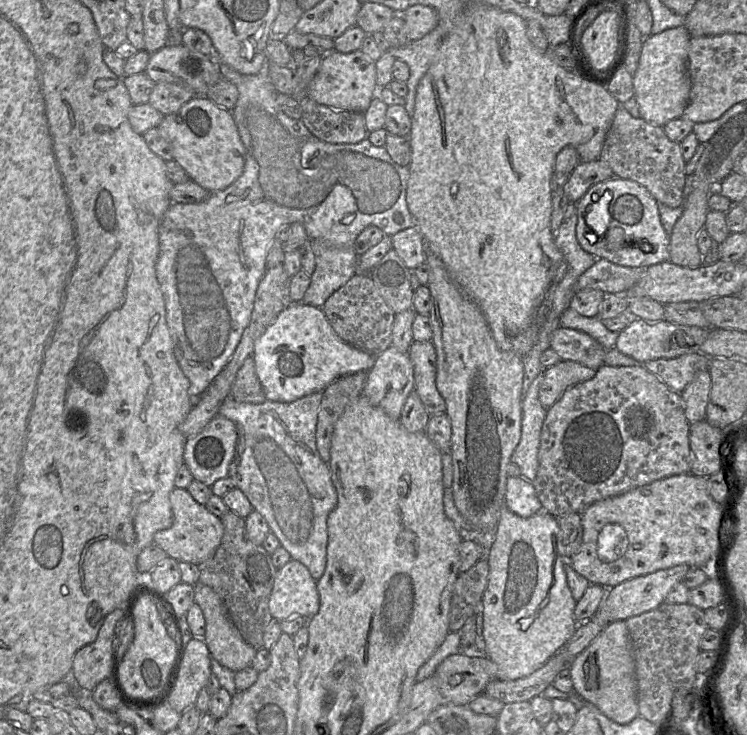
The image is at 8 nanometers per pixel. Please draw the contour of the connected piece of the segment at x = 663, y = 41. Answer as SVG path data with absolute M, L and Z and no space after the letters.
M679 26L644 38L639 65L633 76L634 98L639 106L640 118L653 126L663 127L669 121L680 118L689 103L691 80L688 72L688 51L691 37L685 26Z

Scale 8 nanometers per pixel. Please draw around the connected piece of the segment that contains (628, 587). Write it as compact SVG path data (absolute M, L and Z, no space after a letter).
M679 564L671 568L657 570L653 573L632 578L607 589L607 594L601 606L590 620L593 620L601 627L605 627L612 622L626 621L628 618L655 609L664 602L671 588L683 580L689 569L689 565Z

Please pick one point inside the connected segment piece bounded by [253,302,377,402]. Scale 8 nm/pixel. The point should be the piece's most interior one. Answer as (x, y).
(299, 354)

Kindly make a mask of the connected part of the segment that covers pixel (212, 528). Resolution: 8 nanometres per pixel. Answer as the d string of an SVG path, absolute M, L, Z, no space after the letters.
M174 487L169 500L173 514L172 525L154 534L153 543L163 549L169 557L178 562L185 561L199 565L210 558L219 546L224 528L221 519L196 502L186 488Z

